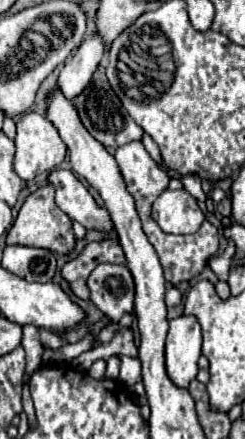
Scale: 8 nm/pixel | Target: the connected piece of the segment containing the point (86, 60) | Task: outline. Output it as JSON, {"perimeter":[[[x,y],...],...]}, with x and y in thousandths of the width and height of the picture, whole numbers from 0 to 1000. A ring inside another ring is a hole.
{"perimeter":[[[400,73],[327,100],[327,109],[269,141],[269,150],[237,173],[237,196],[253,200],[253,214],[278,228],[310,223],[367,191],[424,123],[433,123],[433,100]]]}

